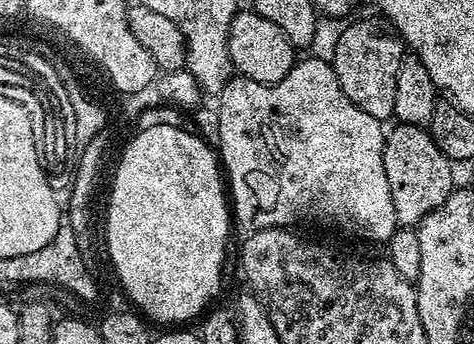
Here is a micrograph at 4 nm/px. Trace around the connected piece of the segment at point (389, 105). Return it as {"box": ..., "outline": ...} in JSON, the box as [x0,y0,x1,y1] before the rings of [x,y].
{"box":[330,19,405,121],"outline":[[[367,19],[348,22],[330,61],[345,97],[349,97],[357,109],[365,109],[369,117],[380,121],[390,120],[395,114],[393,100],[397,98],[397,73],[405,58],[403,40],[391,35],[378,31]]]}

